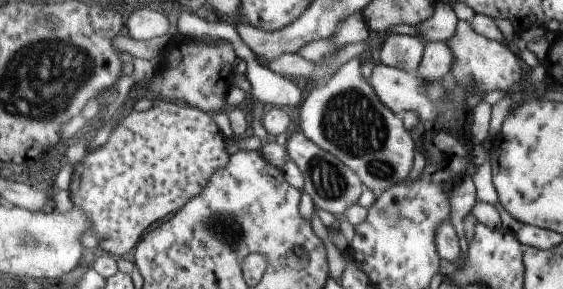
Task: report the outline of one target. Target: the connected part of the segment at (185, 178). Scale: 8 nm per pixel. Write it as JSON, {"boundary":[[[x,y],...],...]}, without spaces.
{"boundary":[[[156,100],[151,109],[133,111],[125,116],[102,147],[90,150],[74,166],[69,185],[74,207],[86,211],[92,221],[90,233],[99,239],[97,247],[121,258],[132,251],[150,225],[182,209],[187,201],[202,193],[214,173],[228,165],[229,155],[226,145],[223,145],[223,138],[223,133],[208,113],[184,102]]]}

